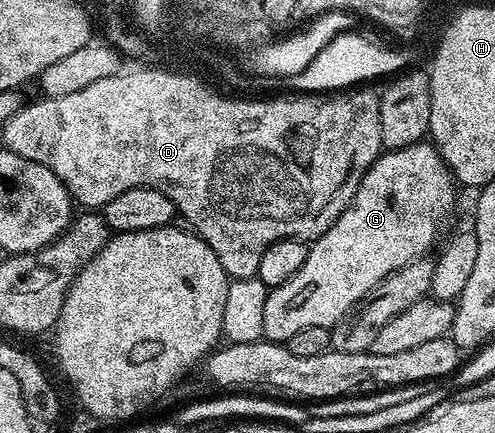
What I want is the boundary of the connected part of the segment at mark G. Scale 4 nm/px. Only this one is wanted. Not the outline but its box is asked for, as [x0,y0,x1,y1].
[263,141,457,344]

